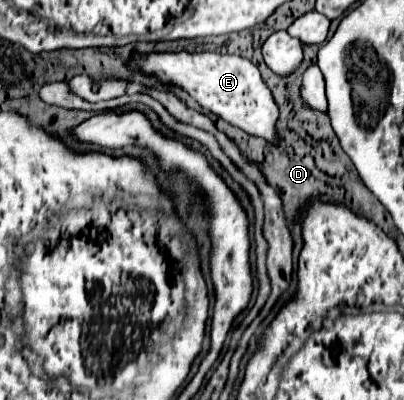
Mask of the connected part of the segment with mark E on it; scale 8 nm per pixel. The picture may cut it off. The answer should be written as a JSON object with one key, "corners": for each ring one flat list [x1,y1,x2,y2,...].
{"corners":[[159,52,149,56,135,56,131,64,145,70,147,74,157,76,165,84,181,86,205,110,221,116,247,134,265,138,269,144,279,146,279,134,275,126,279,118,279,106,267,84,261,80,259,68,251,60,235,54,215,52]]}

